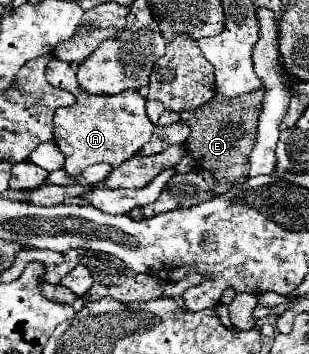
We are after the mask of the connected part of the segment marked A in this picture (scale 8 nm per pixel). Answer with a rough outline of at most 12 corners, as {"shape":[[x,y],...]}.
{"shape":[[52,59],[46,81],[76,95],[54,115],[74,177],[120,163],[154,129],[138,91],[82,93],[78,65]]}

